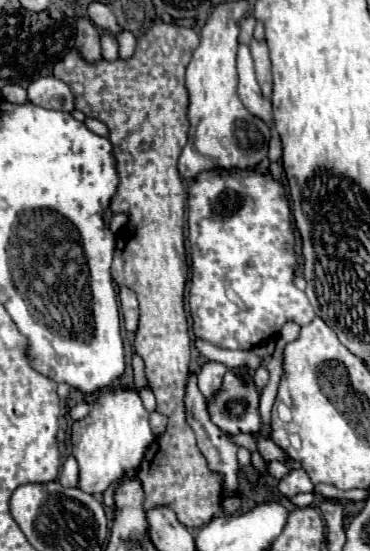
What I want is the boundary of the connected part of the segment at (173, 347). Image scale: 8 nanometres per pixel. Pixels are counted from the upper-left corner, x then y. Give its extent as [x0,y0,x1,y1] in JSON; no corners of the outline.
[53,20,221,528]

